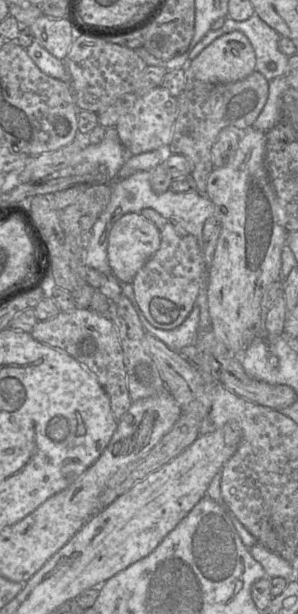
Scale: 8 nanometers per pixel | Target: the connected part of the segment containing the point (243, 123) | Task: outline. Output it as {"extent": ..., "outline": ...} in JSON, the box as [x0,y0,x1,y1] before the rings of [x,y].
{"extent":[169,71,269,195],"outline":[[[258,71],[233,83],[205,83],[187,72],[185,88],[177,97],[178,116],[169,149],[171,153],[184,155],[193,164],[191,176],[200,195],[207,195],[207,179],[214,169],[212,147],[220,131],[234,127],[242,134],[243,130],[253,127],[268,94],[269,81]]]}

